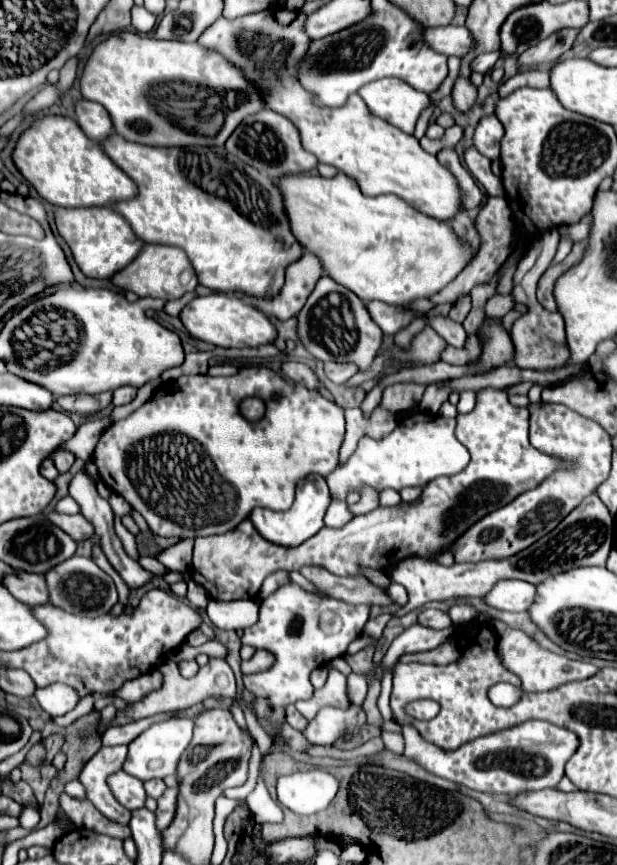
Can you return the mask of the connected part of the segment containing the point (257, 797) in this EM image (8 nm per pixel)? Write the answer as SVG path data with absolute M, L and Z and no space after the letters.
M258 778L258 784L254 788L254 792L246 798L250 810L252 810L252 816L258 824L264 824L264 822L282 822L282 808L270 798L262 778Z

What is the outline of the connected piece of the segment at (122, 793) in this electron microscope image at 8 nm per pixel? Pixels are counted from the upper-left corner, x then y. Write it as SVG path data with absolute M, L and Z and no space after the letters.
M118 770L118 772L110 774L106 782L108 782L114 798L116 798L124 808L136 810L136 808L142 808L142 806L144 806L146 792L144 792L142 782L136 780L134 776L128 776L126 772Z

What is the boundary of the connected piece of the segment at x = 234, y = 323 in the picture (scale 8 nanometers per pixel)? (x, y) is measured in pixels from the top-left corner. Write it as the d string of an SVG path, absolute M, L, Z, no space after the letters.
M230 294L198 296L182 308L178 318L194 338L222 348L256 348L260 344L270 344L276 338L276 328L270 324L266 314Z

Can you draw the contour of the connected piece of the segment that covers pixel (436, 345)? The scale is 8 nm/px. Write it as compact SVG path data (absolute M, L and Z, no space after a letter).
M426 326L420 334L414 336L414 340L410 342L410 346L408 346L406 350L402 350L402 348L398 348L398 346L394 344L388 352L376 356L376 360L370 364L370 368L368 368L366 372L360 372L358 376L354 376L352 380L348 380L346 384L348 384L348 386L358 386L358 384L362 384L362 382L366 382L366 380L372 380L372 378L380 376L390 362L392 362L392 364L414 362L414 366L434 364L434 362L440 360L440 354L444 352L446 346L448 346L448 344L444 342L444 338L438 336L430 326Z

